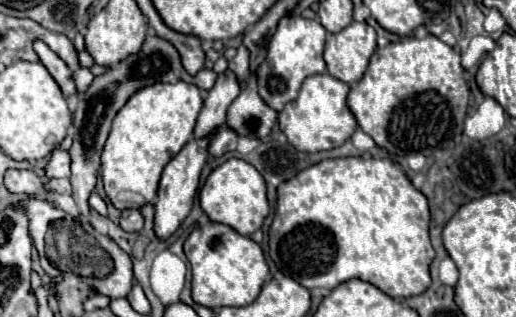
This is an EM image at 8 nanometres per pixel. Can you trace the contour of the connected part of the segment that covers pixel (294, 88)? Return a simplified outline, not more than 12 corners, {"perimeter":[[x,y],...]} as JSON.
{"perimeter":[[283,16],[255,70],[275,112],[323,74],[327,30]]}

